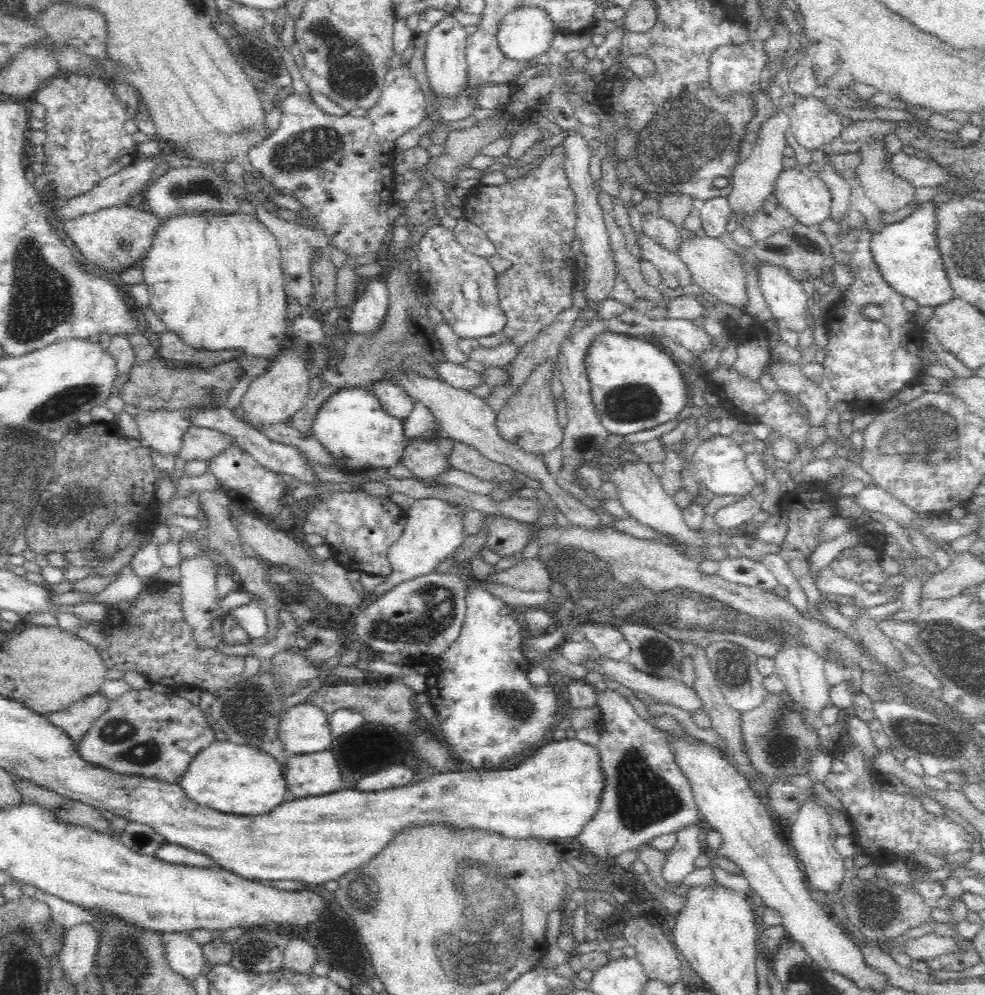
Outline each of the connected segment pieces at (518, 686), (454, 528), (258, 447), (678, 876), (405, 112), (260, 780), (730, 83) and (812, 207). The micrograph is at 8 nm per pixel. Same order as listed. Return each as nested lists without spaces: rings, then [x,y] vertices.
[[[472,589],[468,596],[467,613],[464,619],[464,624],[460,629],[460,634],[456,637],[456,640],[452,640],[448,644],[448,648],[441,652],[438,660],[432,663],[430,670],[426,673],[426,695],[430,699],[431,705],[435,708],[435,713],[439,718],[441,725],[441,731],[438,736],[441,737],[442,741],[453,749],[453,752],[457,756],[458,760],[462,762],[468,762],[477,771],[500,771],[502,766],[510,760],[516,760],[516,757],[522,754],[524,750],[530,750],[530,746],[541,745],[544,740],[544,736],[548,732],[554,731],[558,726],[558,694],[556,694],[555,688],[558,687],[552,679],[551,683],[543,686],[532,685],[529,680],[527,673],[532,666],[532,661],[522,651],[522,641],[525,637],[524,626],[522,623],[518,623],[516,612],[512,612],[512,609],[508,608],[508,605],[494,599],[488,591],[484,589]]]
[[[432,498],[418,500],[412,505],[406,513],[406,524],[402,534],[390,545],[387,552],[390,572],[384,576],[382,583],[372,589],[372,597],[384,596],[402,583],[434,572],[436,566],[442,564],[463,543],[466,537],[463,534],[463,524],[458,521],[454,508],[454,505]]]
[[[228,406],[210,410],[203,409],[200,412],[190,414],[190,416],[184,416],[184,419],[188,419],[188,426],[209,428],[226,435],[232,439],[234,444],[243,448],[248,454],[251,454],[262,466],[273,470],[275,473],[291,474],[302,482],[316,482],[316,479],[310,477],[310,469],[306,469],[304,459],[296,453],[294,447],[270,440],[262,431],[256,430],[244,422],[244,420],[240,419],[233,411],[228,409]]]
[[[688,828],[687,831],[678,832],[677,836],[678,842],[668,852],[661,870],[664,880],[671,886],[684,882],[684,878],[696,868],[693,864],[694,859],[699,853],[704,852],[699,828]]]
[[[406,65],[399,66],[397,69],[389,69],[381,86],[380,98],[363,117],[354,117],[349,114],[344,116],[329,115],[322,111],[315,103],[312,104],[310,99],[304,100],[304,97],[300,98],[297,93],[292,94],[292,96],[288,95],[288,98],[286,97],[286,102],[284,102],[284,116],[288,116],[288,114],[294,114],[294,116],[298,114],[298,124],[282,124],[282,130],[279,128],[276,129],[263,143],[259,144],[256,150],[250,152],[251,163],[256,168],[259,168],[264,173],[264,176],[270,176],[272,180],[275,180],[275,184],[283,188],[284,192],[292,192],[292,195],[307,208],[308,212],[300,215],[308,218],[309,222],[319,224],[321,226],[319,228],[322,228],[324,232],[334,237],[334,242],[330,247],[335,246],[347,253],[356,254],[358,252],[373,252],[373,250],[378,249],[383,244],[384,238],[388,237],[392,228],[392,222],[387,216],[388,208],[396,204],[396,200],[393,198],[393,190],[399,179],[399,158],[394,142],[402,134],[416,128],[427,117],[426,101],[414,75],[410,73],[410,69]]]
[[[217,741],[194,760],[179,782],[190,800],[225,815],[267,815],[287,801],[285,766],[282,762],[248,744]]]
[[[750,38],[737,45],[724,45],[711,54],[711,83],[720,94],[759,89],[759,76],[769,62],[765,42]]]
[[[794,164],[790,168],[782,168],[776,176],[772,196],[776,199],[778,208],[782,208],[788,215],[794,216],[797,222],[807,226],[819,226],[830,218],[831,192],[827,184],[808,165]]]

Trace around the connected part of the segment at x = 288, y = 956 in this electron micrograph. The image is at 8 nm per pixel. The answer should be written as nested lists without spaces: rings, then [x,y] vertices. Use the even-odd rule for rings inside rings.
[[[296,937],[289,939],[282,960],[282,970],[294,977],[308,976],[318,962],[314,948],[308,941]]]

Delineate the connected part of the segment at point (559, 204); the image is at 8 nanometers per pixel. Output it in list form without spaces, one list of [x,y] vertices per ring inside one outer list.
[[[560,143],[552,147],[550,152],[538,162],[538,166],[525,176],[518,177],[502,186],[489,187],[481,184],[478,188],[470,188],[461,207],[463,217],[486,233],[496,247],[497,255],[510,260],[514,265],[512,270],[500,275],[499,301],[508,319],[503,333],[507,338],[516,341],[519,348],[534,338],[534,334],[544,324],[552,322],[562,308],[572,305],[571,293],[574,291],[576,254],[572,252],[570,244],[576,236],[577,213],[575,192],[567,181],[566,166],[567,145]]]

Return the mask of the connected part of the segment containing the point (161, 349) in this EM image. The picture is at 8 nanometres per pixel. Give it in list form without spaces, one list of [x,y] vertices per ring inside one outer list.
[[[170,331],[154,337],[157,352],[155,358],[165,363],[170,369],[209,369],[212,366],[236,359],[235,354],[224,352],[195,352],[181,344],[181,340]]]

